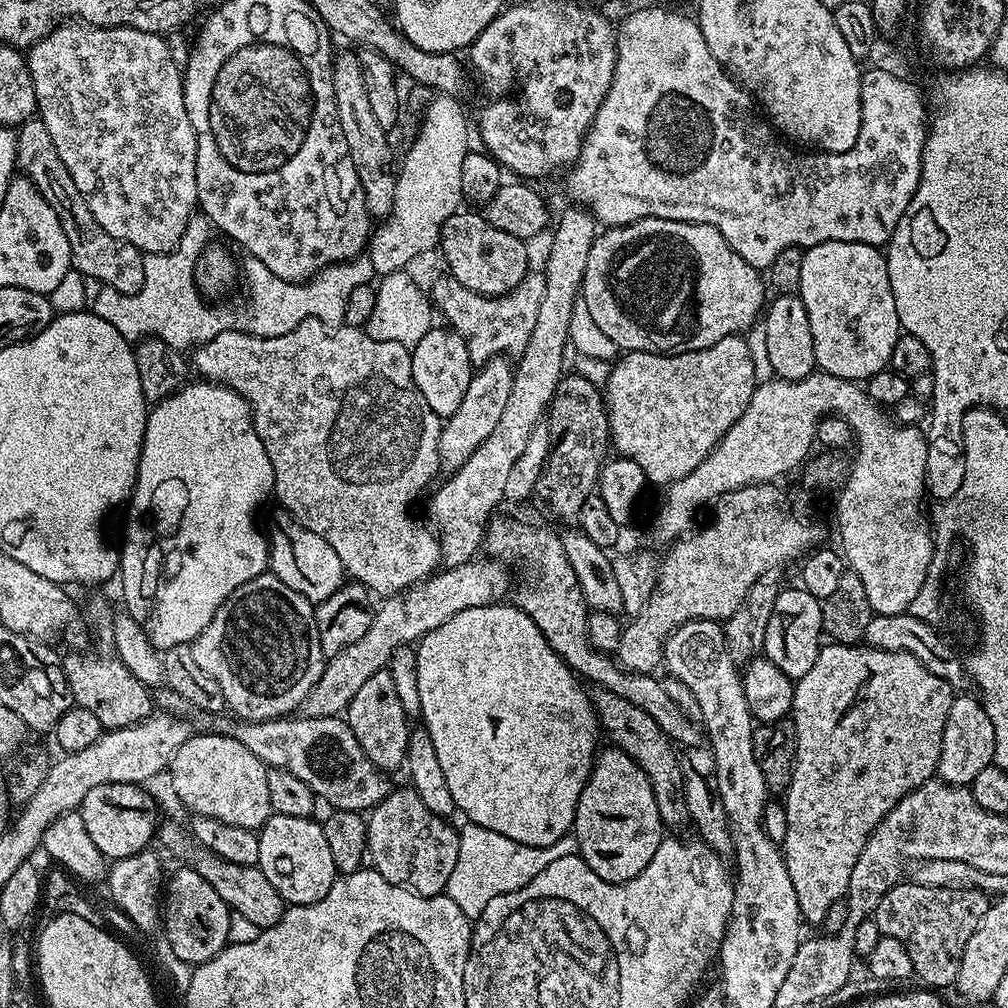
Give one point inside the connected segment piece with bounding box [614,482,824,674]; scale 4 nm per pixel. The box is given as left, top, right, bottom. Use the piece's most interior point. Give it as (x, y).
(705, 575)

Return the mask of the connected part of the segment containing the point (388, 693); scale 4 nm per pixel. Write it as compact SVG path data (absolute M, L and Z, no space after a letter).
M391 671L374 674L358 689L358 694L354 694L354 698L348 703L346 719L354 738L358 738L358 746L362 746L366 758L370 758L376 768L385 774L392 774L395 768L405 767L410 721L406 710L402 710Z

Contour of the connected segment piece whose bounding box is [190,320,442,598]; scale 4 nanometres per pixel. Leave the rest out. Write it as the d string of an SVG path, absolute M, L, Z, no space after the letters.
M303 320L290 334L278 334L277 336L251 336L243 330L223 332L210 342L199 345L191 353L190 360L201 372L205 381L222 384L233 388L246 402L252 411L254 430L258 438L262 438L262 446L266 446L266 454L270 454L270 466L274 466L276 486L274 496L280 499L279 507L290 513L296 519L296 523L306 526L306 530L314 530L318 538L326 538L330 546L334 546L334 554L342 558L342 566L345 573L355 583L364 585L369 593L380 595L380 598L398 596L408 591L413 584L419 584L421 580L437 571L441 563L441 541L438 539L427 523L418 521L412 517L412 503L420 495L429 491L428 483L435 478L436 472L441 471L439 456L439 436L442 425L441 417L434 414L426 406L418 386L414 382L412 373L412 354L410 349L398 342L382 342L370 338L370 334L363 327L348 328L349 326L330 326L321 320Z

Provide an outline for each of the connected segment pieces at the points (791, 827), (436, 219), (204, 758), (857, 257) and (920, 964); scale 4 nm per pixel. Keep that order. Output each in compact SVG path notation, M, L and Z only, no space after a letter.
M835 642L825 643L821 647L818 658L814 658L814 666L810 666L809 672L801 680L795 681L790 719L793 724L798 726L796 729L796 765L792 781L782 800L788 827L782 843L782 855L786 862L786 870L790 874L790 882L794 882L794 894L798 894L800 915L807 923L809 920L814 926L820 926L826 915L827 907L847 897L854 862L858 862L858 854L862 854L870 834L880 825L882 818L886 818L886 814L890 814L890 810L894 810L894 806L903 796L910 794L918 786L922 786L927 780L936 776L936 767L942 754L944 731L953 699L953 685L949 684L947 680L938 678L938 674L930 674L930 670L926 670L926 666L922 666L922 662L918 662L918 658L914 658L910 654Z
M444 93L435 95L424 114L424 122L420 128L418 138L409 148L402 168L397 171L392 211L385 221L386 226L380 225L371 233L368 255L371 265L377 275L388 275L405 269L414 258L424 254L439 245L440 230L446 218L452 217L463 205L461 190L462 163L470 151L470 130L466 114L458 102L457 97Z
M213 732L189 736L174 754L170 765L171 772L172 788L176 791L177 798L189 808L189 813L218 818L230 826L242 826L253 830L263 828L268 817L273 815L270 806L270 790L266 786L268 768L257 756L250 754L250 750L242 746L242 742L238 742L232 736L219 736Z
M827 240L804 249L798 295L806 306L806 318L810 318L810 334L814 338L819 371L834 374L840 380L867 382L874 374L885 371L891 365L894 342L898 342L902 329L898 310L894 306L894 290L890 286L888 257L877 245Z
M901 882L878 902L874 919L881 936L898 938L906 946L915 979L929 989L944 990L947 984L955 985L962 950L970 942L970 934L978 930L978 922L982 922L989 903L989 893L976 888L935 888Z

